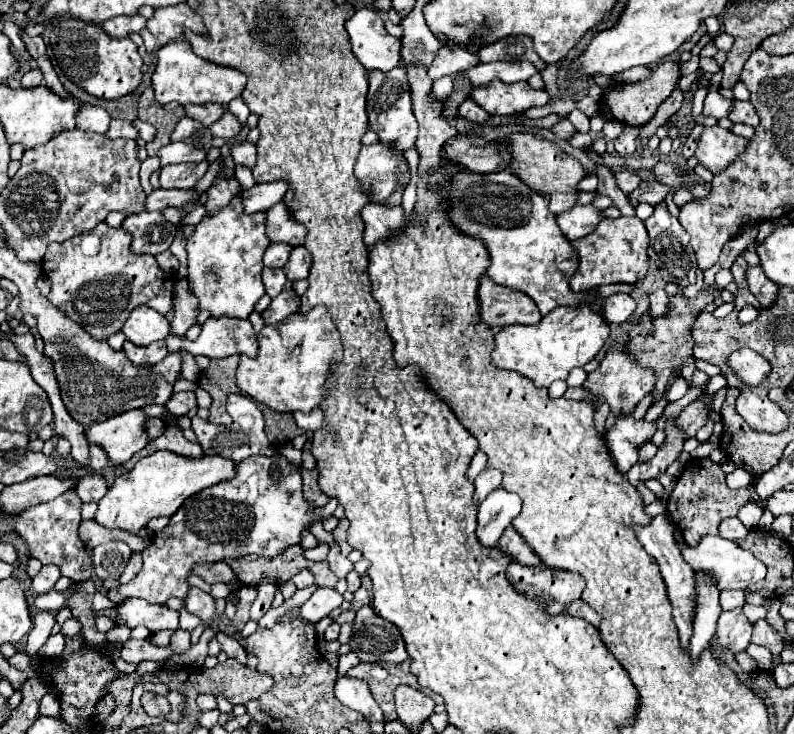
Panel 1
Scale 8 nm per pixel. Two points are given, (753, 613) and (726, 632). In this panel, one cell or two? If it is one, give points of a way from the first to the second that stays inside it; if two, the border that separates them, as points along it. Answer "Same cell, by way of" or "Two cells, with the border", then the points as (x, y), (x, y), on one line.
Two cells, with the border (742, 608), (744, 615), (747, 617), (747, 619), (749, 619), (749, 622), (753, 625)

